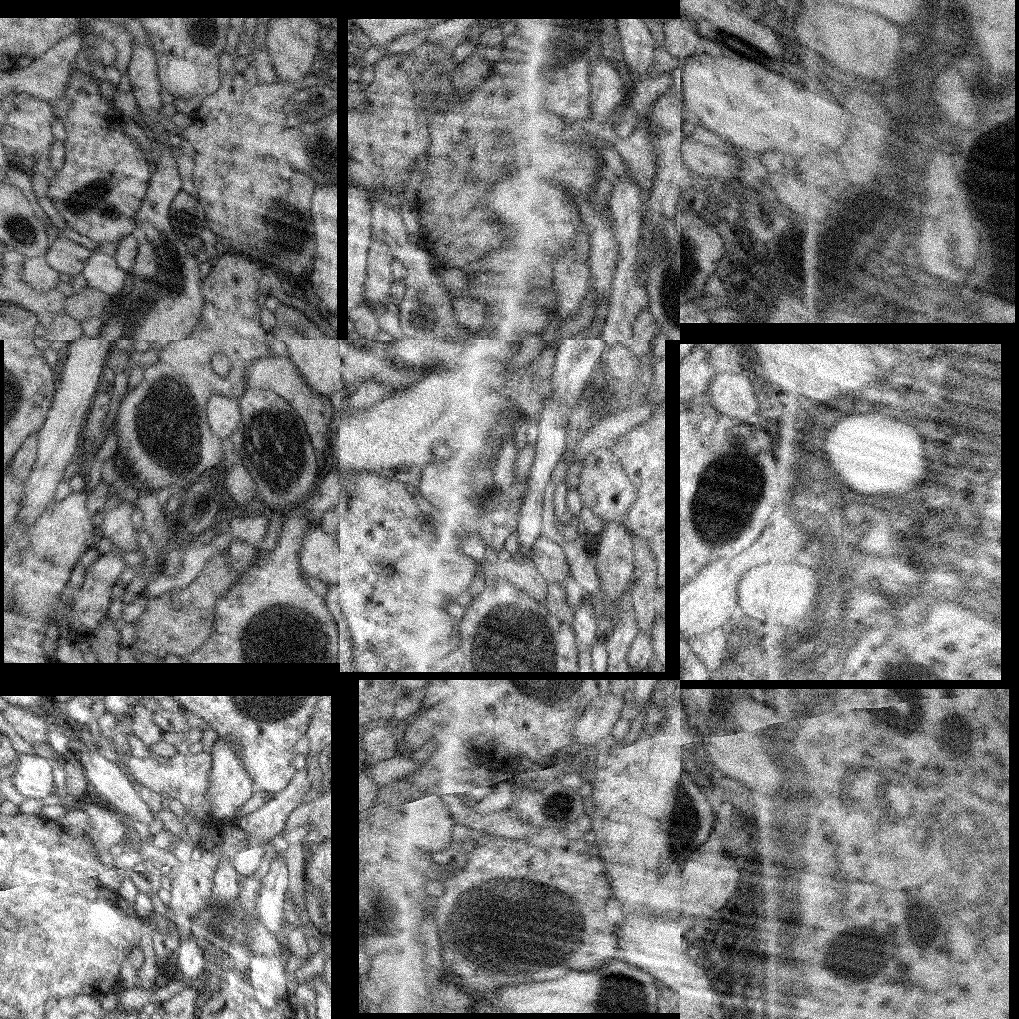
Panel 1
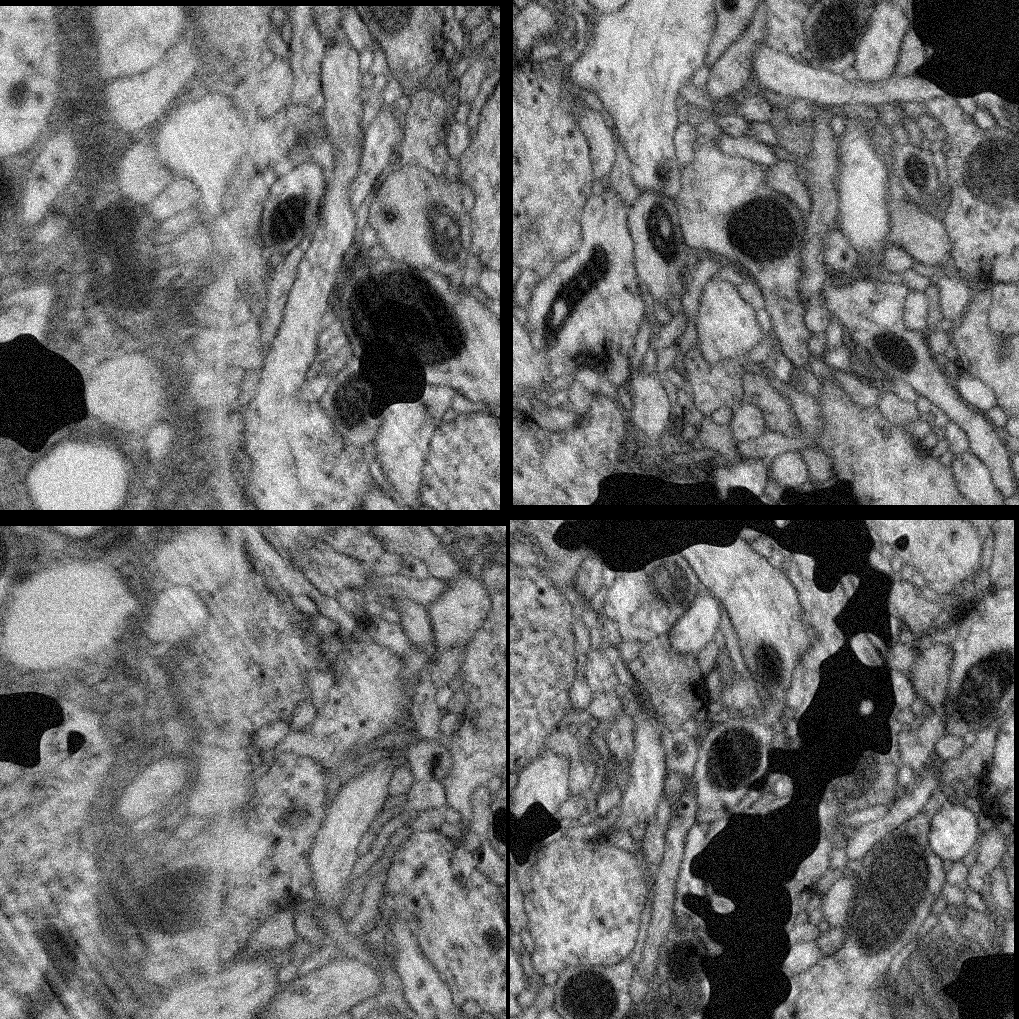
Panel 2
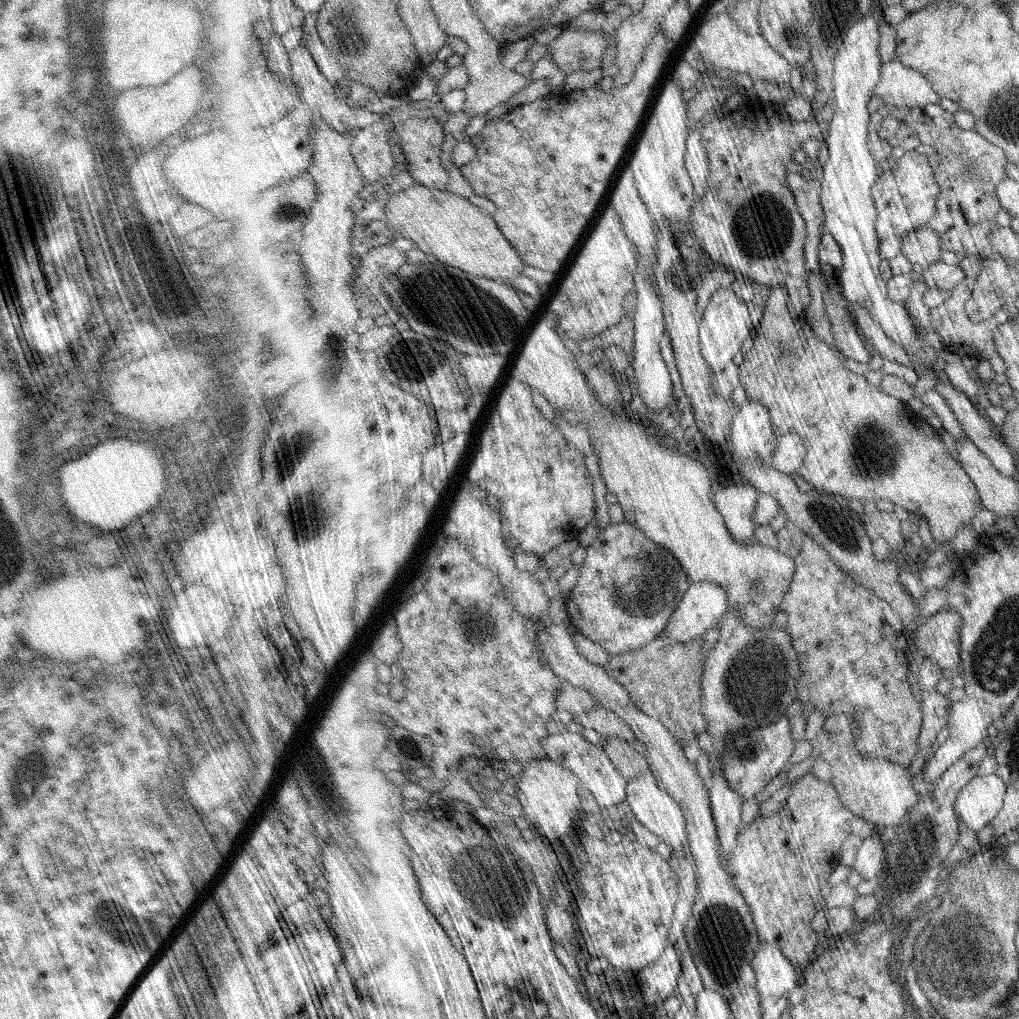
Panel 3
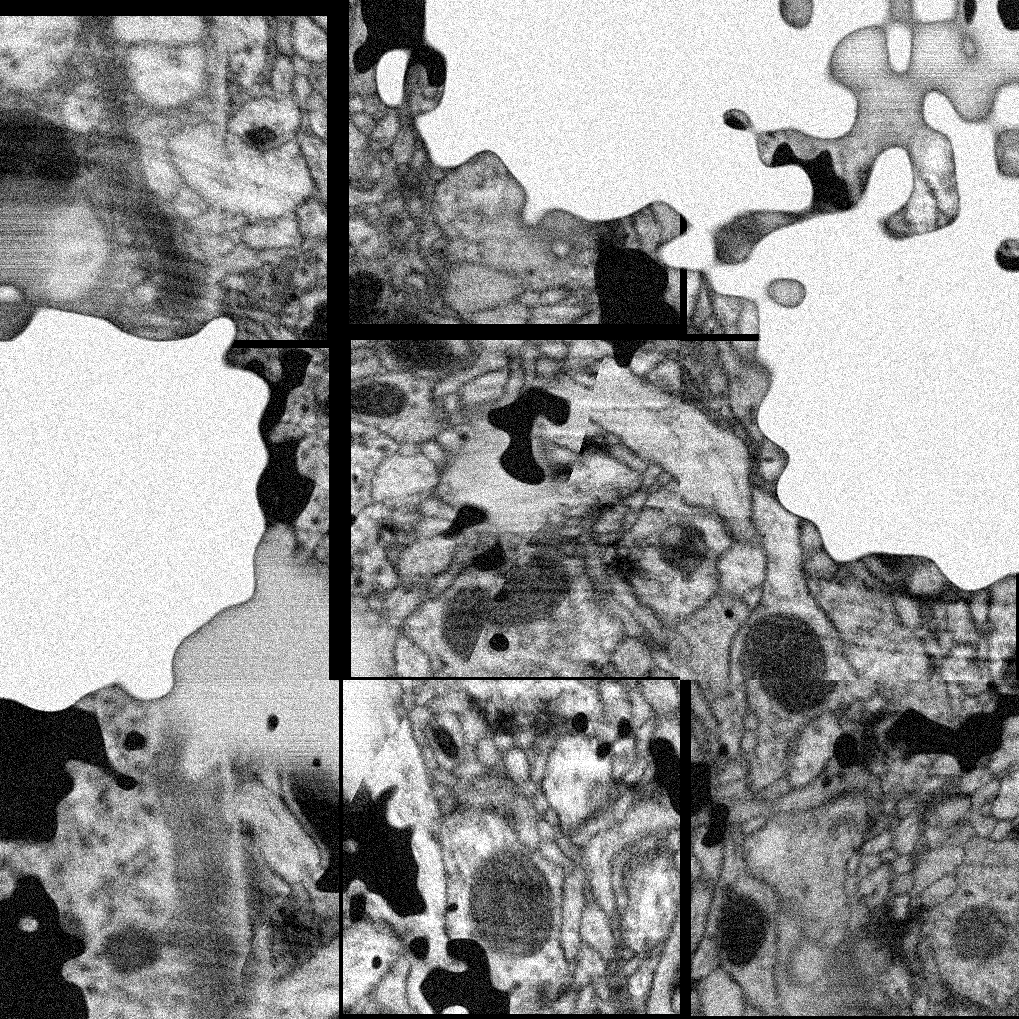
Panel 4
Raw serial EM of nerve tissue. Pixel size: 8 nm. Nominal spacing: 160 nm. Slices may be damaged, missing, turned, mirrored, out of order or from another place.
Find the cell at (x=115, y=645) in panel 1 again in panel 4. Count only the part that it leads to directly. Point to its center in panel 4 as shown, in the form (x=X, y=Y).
(x=962, y=679)

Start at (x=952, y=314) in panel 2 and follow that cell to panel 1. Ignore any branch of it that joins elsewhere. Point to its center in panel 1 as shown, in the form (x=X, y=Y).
(x=37, y=275)

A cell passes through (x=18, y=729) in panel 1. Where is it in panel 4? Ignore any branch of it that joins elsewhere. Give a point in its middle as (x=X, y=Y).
(x=1009, y=754)

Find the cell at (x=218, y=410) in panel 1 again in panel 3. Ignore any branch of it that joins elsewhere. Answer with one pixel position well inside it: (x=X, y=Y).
(x=791, y=452)

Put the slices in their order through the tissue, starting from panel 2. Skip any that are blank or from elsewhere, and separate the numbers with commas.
2, 3, 4, 1

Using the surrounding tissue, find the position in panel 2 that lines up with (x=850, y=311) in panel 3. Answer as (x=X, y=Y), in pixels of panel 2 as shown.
(x=871, y=324)

